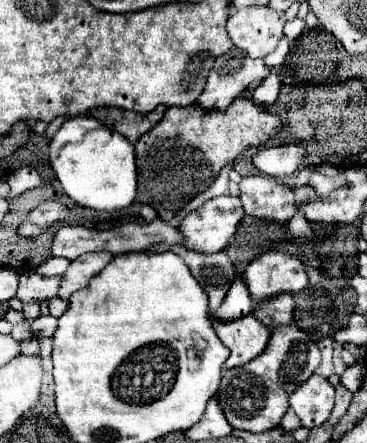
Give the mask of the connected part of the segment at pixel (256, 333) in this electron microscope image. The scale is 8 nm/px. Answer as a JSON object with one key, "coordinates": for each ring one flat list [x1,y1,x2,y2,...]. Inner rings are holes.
{"coordinates":[[245,315,245,319,233,319,231,323,221,323,221,319,213,317,213,329,217,331,221,343,231,351,225,361,227,369,255,359,271,337,271,329,253,319,253,315]]}

